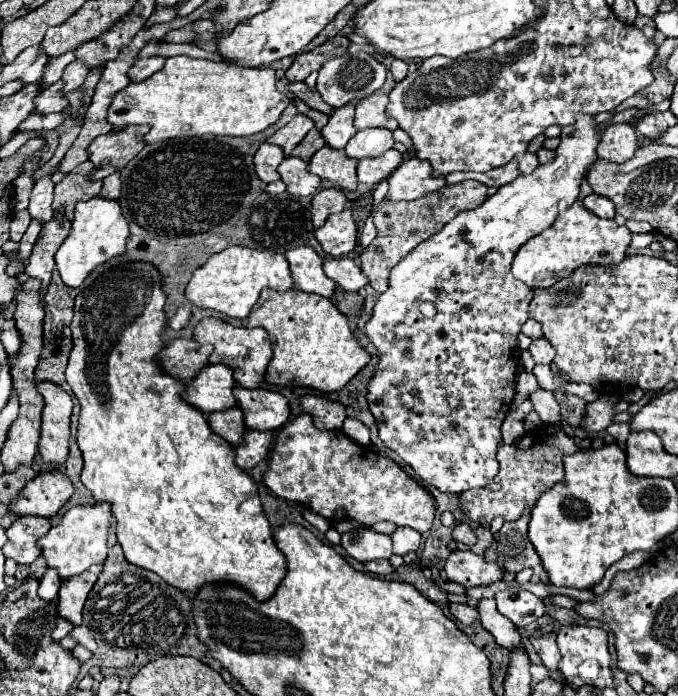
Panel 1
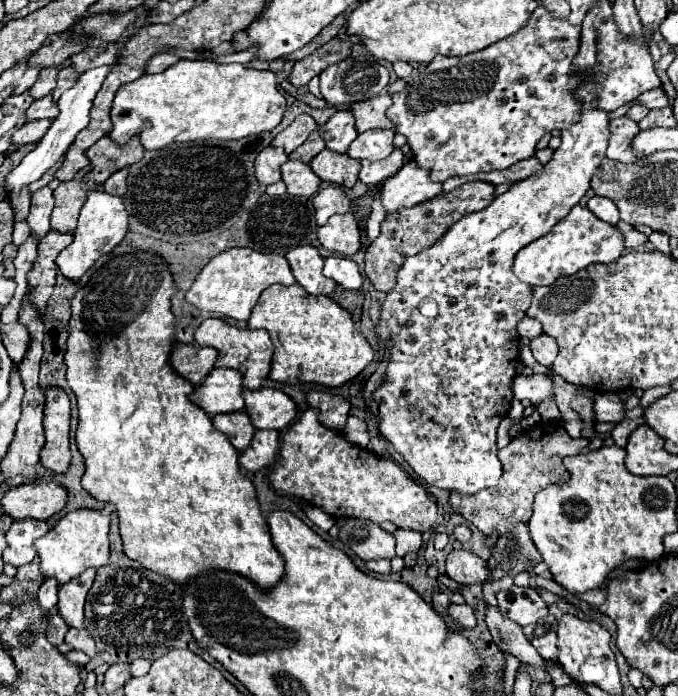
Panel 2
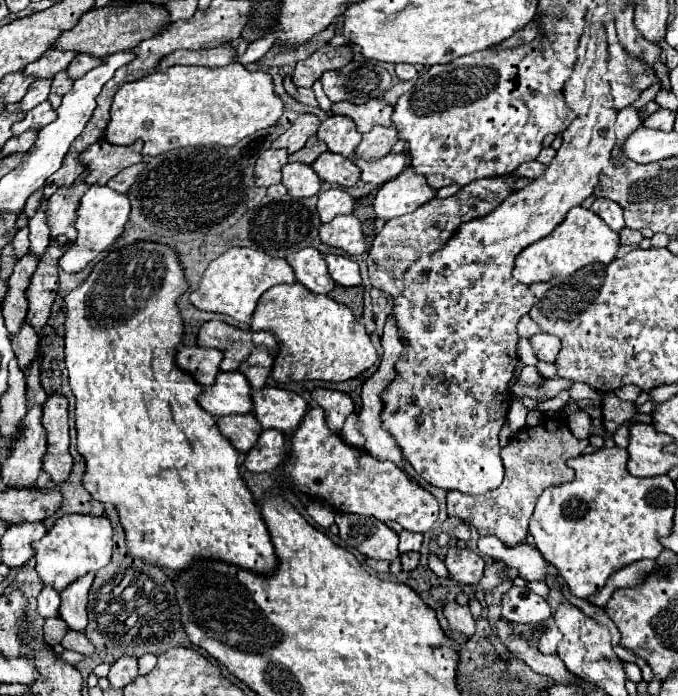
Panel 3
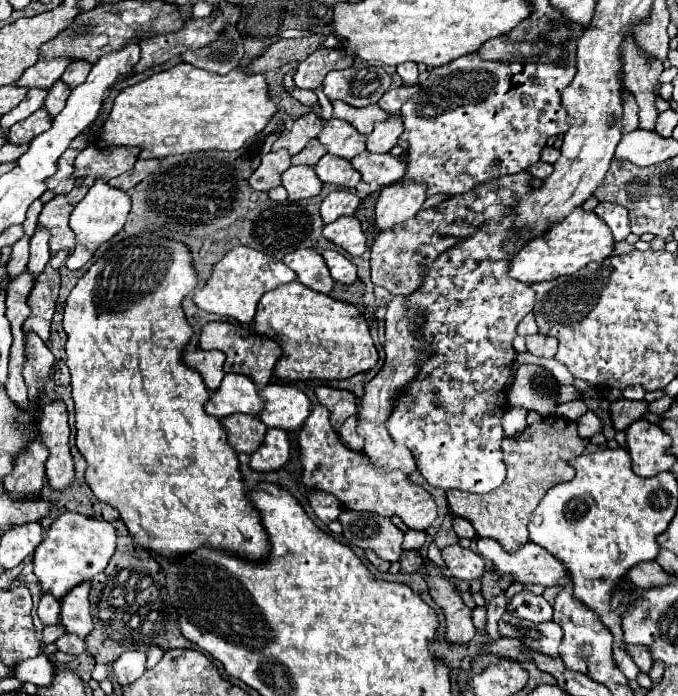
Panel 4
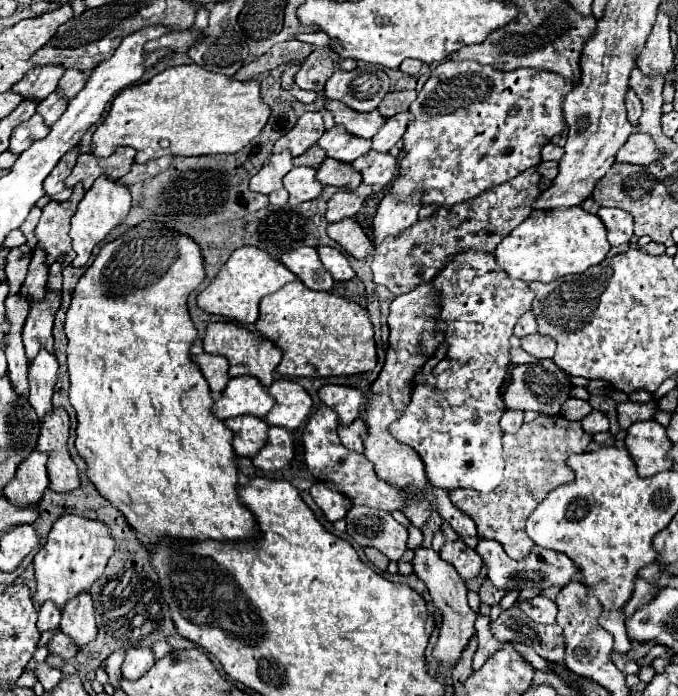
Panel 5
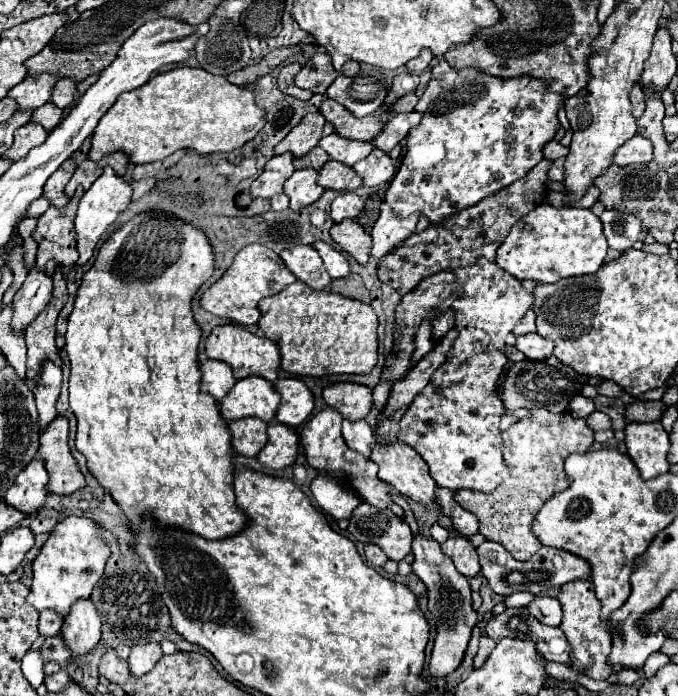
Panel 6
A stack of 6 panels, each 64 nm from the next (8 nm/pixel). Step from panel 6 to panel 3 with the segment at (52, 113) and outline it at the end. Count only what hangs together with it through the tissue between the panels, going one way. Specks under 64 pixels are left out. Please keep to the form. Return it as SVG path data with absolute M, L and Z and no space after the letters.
M58 72L56 78L54 78L54 82L52 82L52 92L48 96L50 104L54 106L54 110L60 106L60 100L62 100L64 92L70 92L70 90L72 90L72 80L68 78L66 72Z

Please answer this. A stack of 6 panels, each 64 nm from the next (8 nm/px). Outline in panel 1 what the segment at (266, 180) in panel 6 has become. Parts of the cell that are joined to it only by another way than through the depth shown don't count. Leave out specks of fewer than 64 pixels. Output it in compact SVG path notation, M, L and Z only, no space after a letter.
M262 144L258 148L258 152L254 154L254 166L256 166L256 174L260 176L262 182L274 182L280 178L278 174L278 164L284 160L282 148L280 146L272 146L272 144Z

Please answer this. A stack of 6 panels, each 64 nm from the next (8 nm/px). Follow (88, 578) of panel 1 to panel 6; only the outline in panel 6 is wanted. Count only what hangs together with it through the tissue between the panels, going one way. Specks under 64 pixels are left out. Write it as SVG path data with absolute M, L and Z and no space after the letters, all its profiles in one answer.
M90 598L78 600L70 608L70 612L64 616L60 636L72 650L74 658L88 654L100 642L100 616Z

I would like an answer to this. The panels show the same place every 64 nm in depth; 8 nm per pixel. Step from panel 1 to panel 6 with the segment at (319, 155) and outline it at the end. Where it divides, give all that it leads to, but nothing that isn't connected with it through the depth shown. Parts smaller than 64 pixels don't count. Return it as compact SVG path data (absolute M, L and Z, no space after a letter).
M328 160L320 168L318 182L324 188L332 188L332 190L356 190L362 186L362 178L352 170L352 166L346 166L336 160Z

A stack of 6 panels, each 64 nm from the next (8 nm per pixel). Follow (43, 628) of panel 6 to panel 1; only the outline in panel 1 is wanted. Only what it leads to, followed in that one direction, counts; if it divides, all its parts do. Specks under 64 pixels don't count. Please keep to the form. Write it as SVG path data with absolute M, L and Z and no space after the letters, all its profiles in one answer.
M46 568L42 580L40 580L40 588L38 588L38 596L46 602L54 600L58 596L58 588L60 588L60 576L54 568Z

